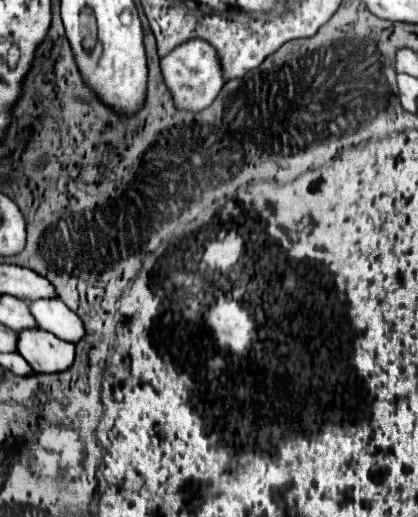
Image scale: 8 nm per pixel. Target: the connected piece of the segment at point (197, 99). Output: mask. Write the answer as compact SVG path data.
M192 40L192 42L186 42L184 46L178 46L172 54L160 60L160 68L164 72L164 84L168 86L168 92L172 94L176 108L200 112L202 108L208 108L216 100L218 92L222 90L224 86L222 68L214 50L210 48L212 46L208 46L208 42L204 40L202 42Z

